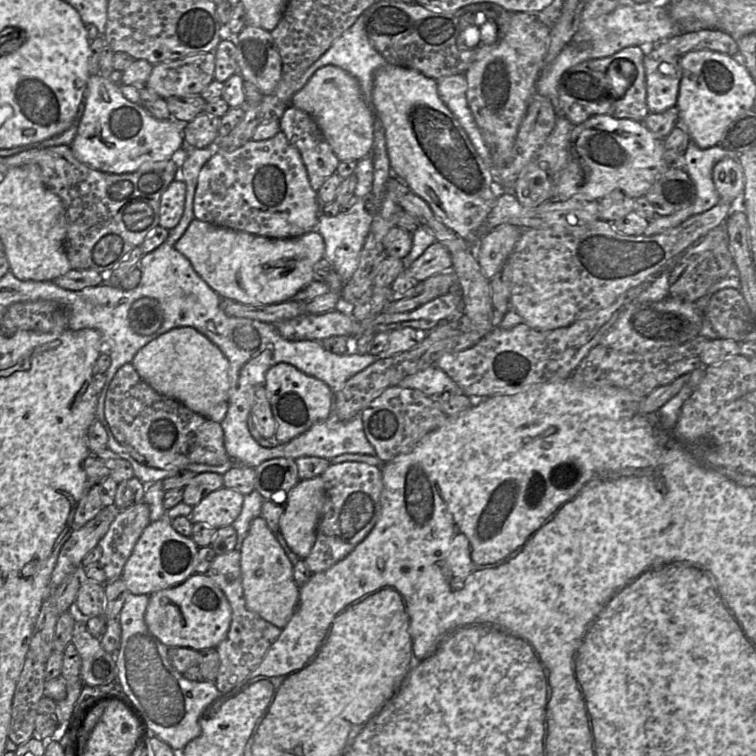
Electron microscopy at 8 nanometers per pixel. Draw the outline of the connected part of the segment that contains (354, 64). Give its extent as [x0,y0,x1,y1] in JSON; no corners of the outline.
[296,13,387,104]

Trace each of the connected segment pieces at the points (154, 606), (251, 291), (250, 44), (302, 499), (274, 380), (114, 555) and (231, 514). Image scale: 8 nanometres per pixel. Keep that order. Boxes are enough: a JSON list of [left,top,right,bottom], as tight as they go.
[[145,574,230,651],[176,218,325,305],[237,26,282,95],[280,476,324,559],[264,363,333,444],[98,501,150,583],[190,487,244,529]]

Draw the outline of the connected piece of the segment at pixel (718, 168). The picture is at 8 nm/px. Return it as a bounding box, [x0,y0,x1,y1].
[712,158,745,209]

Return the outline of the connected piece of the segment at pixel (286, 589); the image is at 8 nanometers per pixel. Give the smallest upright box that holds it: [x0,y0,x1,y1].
[239,516,300,629]

